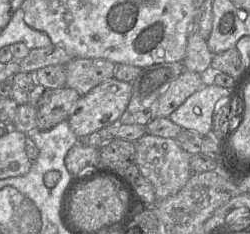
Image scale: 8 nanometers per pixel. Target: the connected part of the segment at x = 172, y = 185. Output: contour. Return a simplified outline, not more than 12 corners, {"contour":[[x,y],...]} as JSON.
{"contour":[[145,134],[135,164],[157,201],[192,175],[191,155],[175,139]]}

